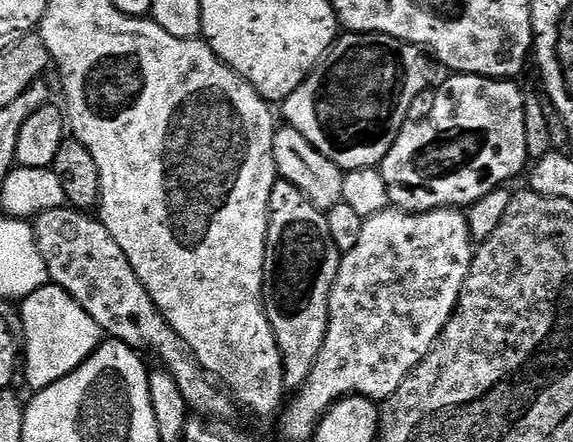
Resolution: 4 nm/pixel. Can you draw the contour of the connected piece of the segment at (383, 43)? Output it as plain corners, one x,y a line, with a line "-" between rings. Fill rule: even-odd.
344,32
336,39
336,43
328,49
324,59
315,66
308,79
302,83
297,90
290,92
290,96
284,99
282,109
284,109
283,121
289,126
298,128
298,132
302,132
302,136
306,136
306,140
310,140
310,144
314,144
314,148
318,148
318,152
322,152
322,156
326,156
326,160
334,160
334,164
338,164
341,170
347,172
349,170
361,170
362,168
376,168
384,161
384,157
390,152
390,148
394,144
394,140
400,135
400,130
404,123
409,121
412,105
416,102
416,97
423,92
428,86
428,66
424,63
426,54
419,46
411,46
409,42
399,42
397,38
391,38
385,34
353,34

